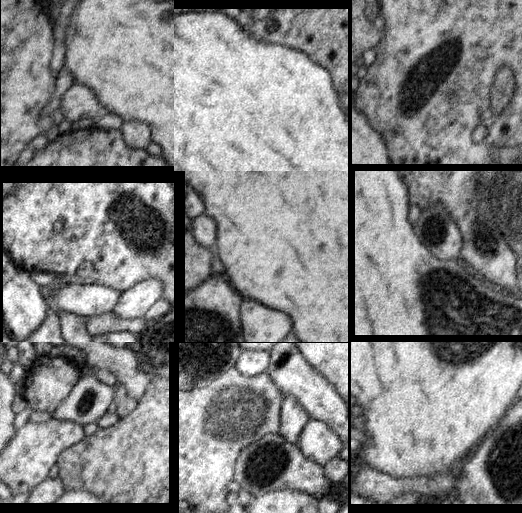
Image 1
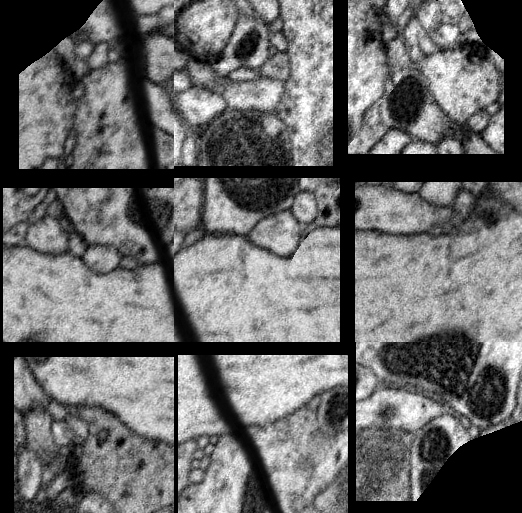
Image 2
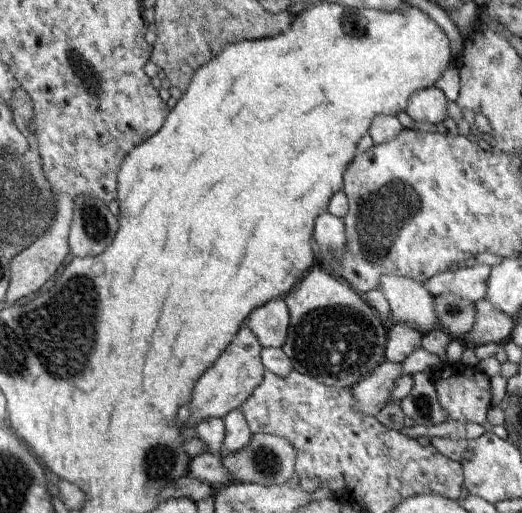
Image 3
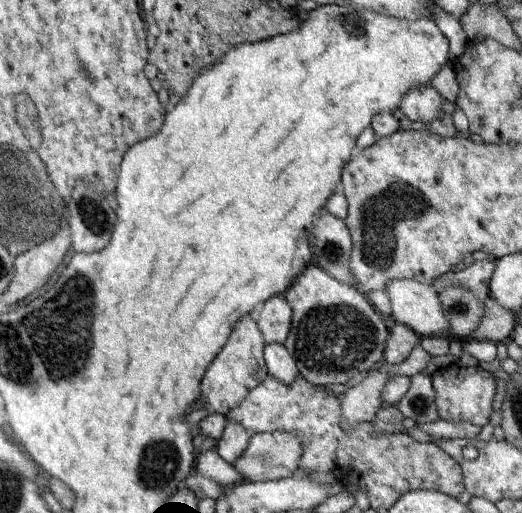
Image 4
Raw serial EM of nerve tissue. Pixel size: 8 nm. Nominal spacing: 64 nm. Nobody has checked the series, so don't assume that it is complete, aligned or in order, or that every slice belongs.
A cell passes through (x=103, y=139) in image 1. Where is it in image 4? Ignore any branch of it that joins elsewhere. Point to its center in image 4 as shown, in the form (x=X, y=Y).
(x=418, y=204)

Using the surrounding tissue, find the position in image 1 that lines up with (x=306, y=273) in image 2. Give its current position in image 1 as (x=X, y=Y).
(x=323, y=292)

